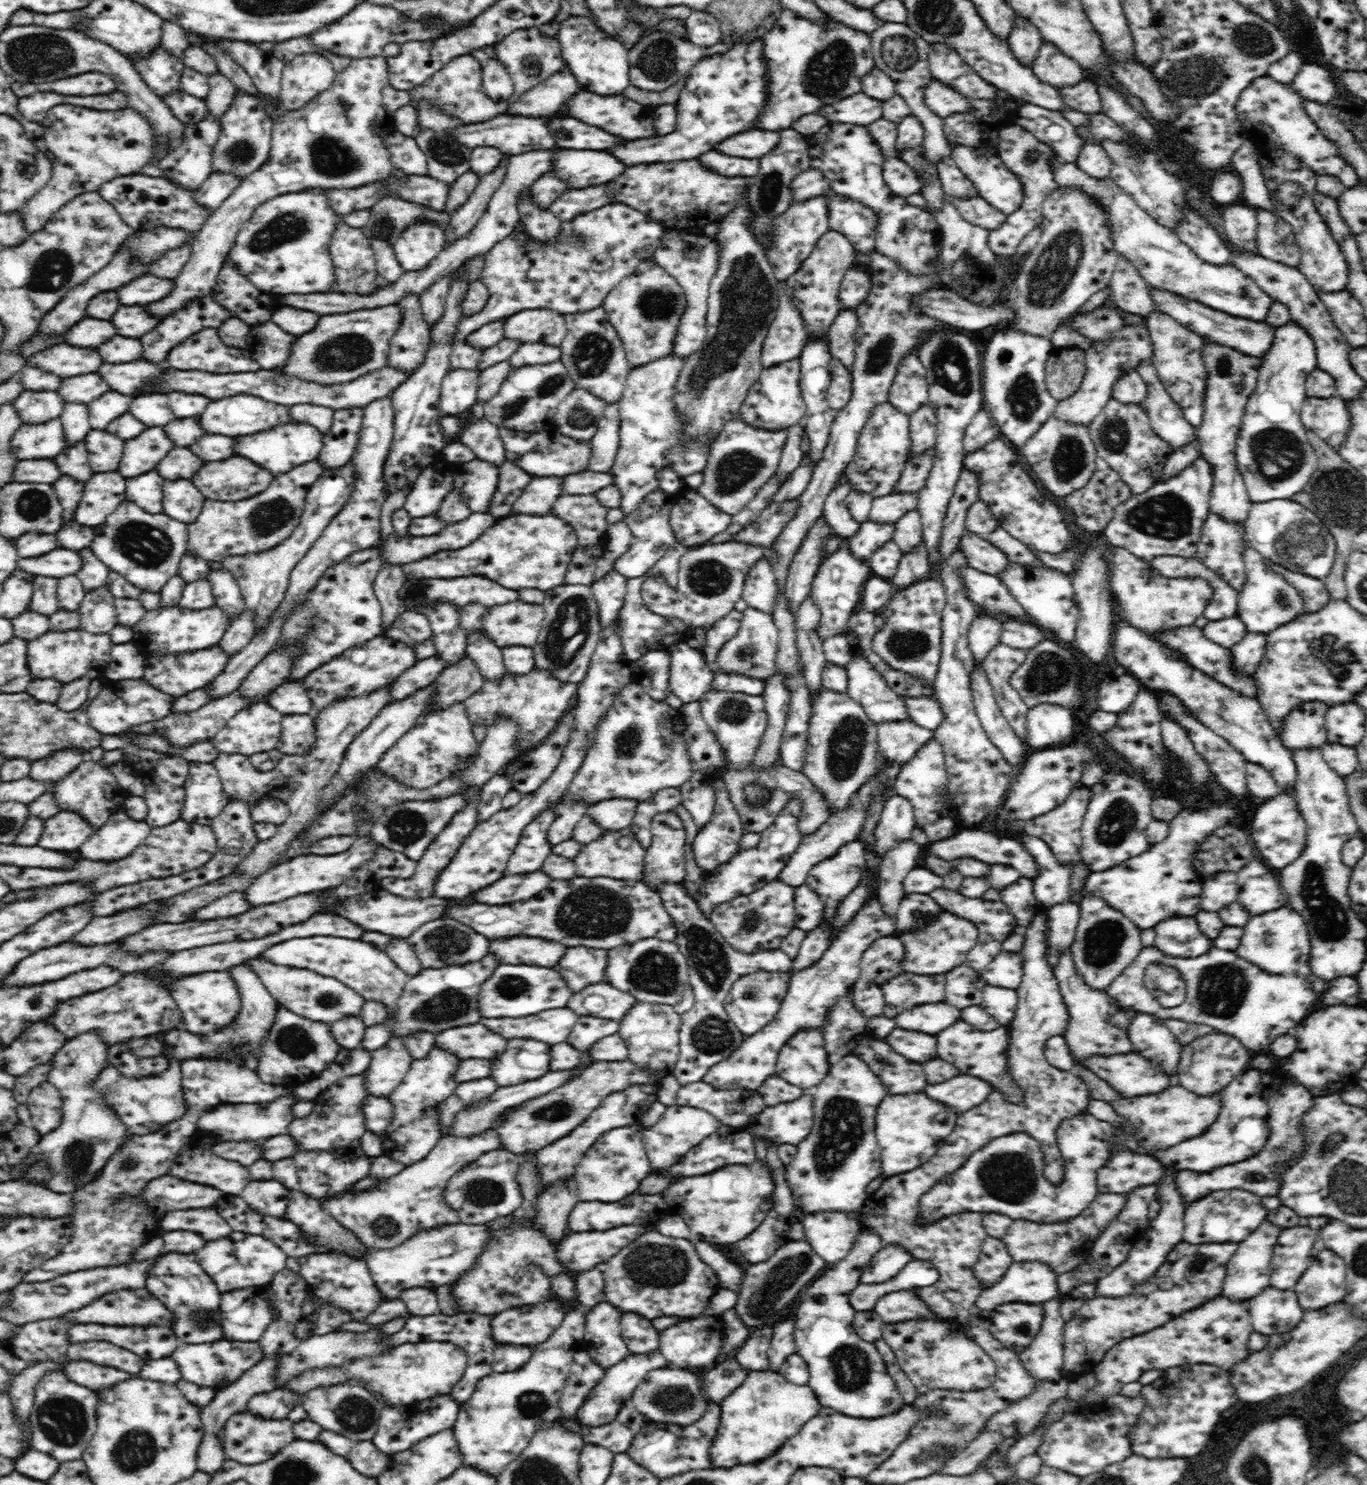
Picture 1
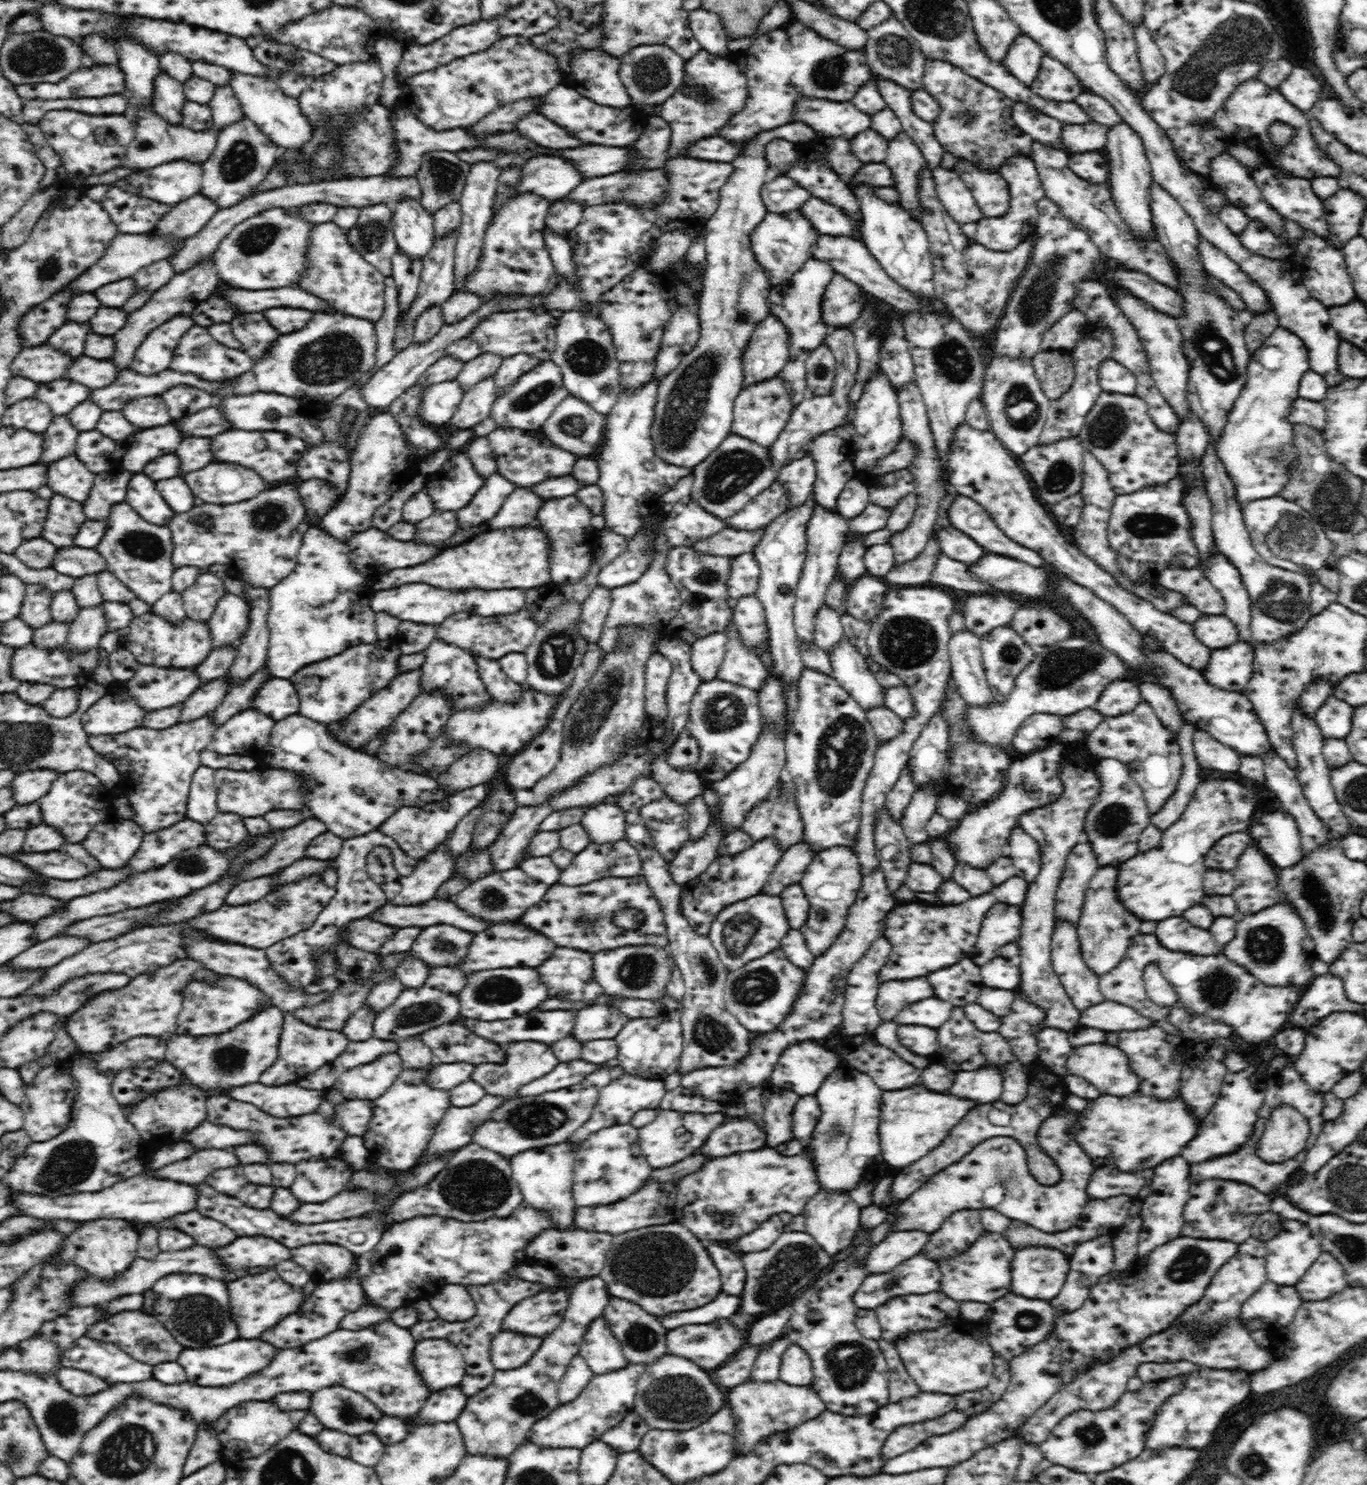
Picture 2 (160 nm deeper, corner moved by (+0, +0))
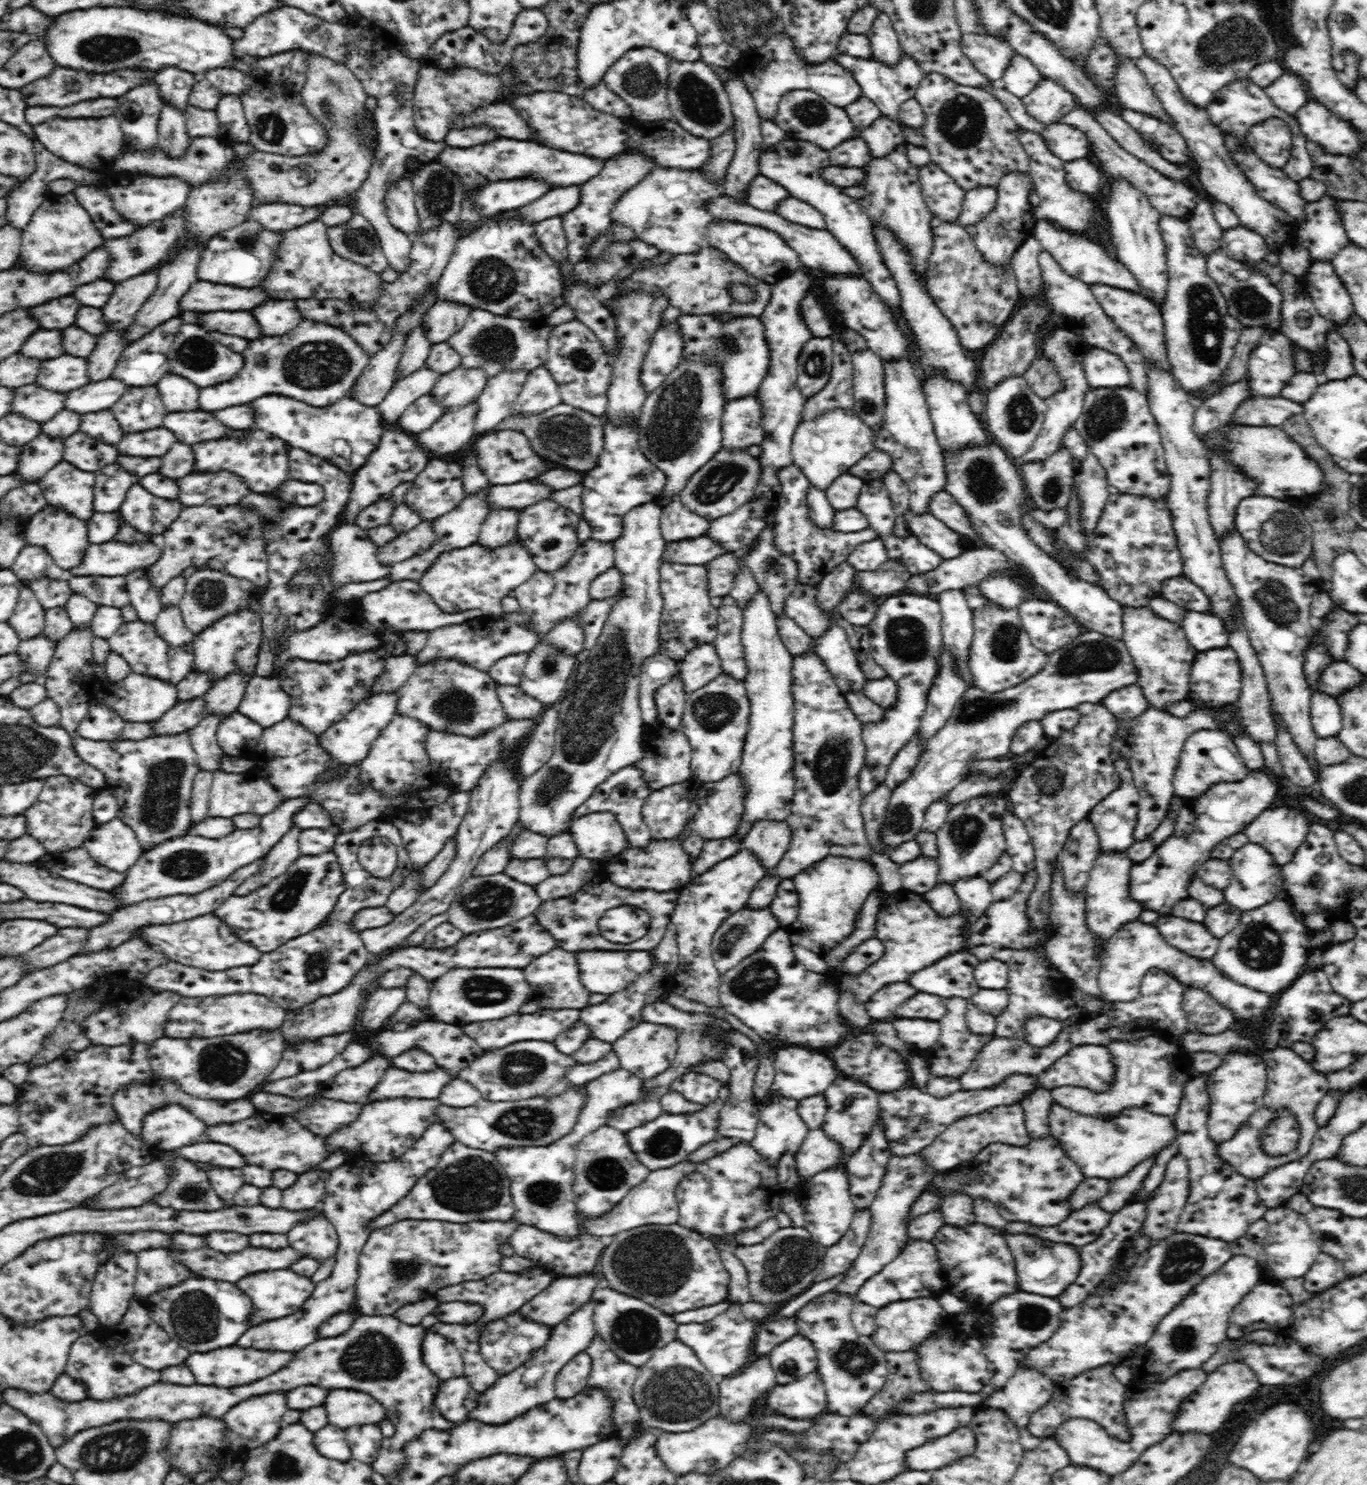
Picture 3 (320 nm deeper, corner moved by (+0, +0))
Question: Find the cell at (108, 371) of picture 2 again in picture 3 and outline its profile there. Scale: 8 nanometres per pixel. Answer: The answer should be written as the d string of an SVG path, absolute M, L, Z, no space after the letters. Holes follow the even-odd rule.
M65 354L43 360L40 366L34 383L48 391L68 393L90 383L87 360L80 356Z

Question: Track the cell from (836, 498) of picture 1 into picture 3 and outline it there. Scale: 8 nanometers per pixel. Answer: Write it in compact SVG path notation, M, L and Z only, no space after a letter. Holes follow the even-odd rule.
M835 408L812 420L799 422L792 439L791 455L793 464L801 469L811 484L825 492L839 476L874 449L874 431L856 416L853 409Z

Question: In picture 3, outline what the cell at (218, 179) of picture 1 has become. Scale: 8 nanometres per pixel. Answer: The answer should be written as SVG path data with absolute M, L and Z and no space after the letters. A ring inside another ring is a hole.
M183 206L174 214L160 218L159 221L150 222L148 226L138 228L132 234L105 240L103 247L110 253L110 259L112 259L110 272L106 272L105 280L116 284L160 267L182 237L185 237L185 208Z

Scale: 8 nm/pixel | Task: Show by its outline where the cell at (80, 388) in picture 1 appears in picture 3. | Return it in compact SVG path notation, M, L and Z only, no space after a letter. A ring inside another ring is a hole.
M29 384L16 389L10 414L19 414L36 422L46 422L64 409L66 394L48 391L40 384Z

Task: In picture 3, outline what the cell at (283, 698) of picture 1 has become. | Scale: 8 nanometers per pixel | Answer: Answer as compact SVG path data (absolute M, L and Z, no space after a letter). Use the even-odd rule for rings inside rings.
M254 674L246 685L237 711L266 729L288 717L290 701L275 676L260 677Z

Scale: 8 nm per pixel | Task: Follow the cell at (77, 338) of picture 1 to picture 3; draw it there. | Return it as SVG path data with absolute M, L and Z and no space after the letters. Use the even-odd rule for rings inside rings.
M36 330L28 340L22 344L19 353L22 356L32 357L36 360L58 358L64 355L62 331Z

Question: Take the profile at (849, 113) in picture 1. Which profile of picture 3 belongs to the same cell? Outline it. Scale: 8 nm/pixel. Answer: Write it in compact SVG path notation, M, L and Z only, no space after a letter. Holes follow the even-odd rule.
M791 90L785 94L778 103L773 121L784 130L788 139L806 140L828 151L858 136L855 124L844 108L830 104L811 90Z

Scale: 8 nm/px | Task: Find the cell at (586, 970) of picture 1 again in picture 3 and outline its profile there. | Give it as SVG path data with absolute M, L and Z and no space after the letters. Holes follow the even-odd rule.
M552 950L538 960L532 960L528 968L524 968L524 976L532 986L532 1000L538 1002L542 1008L586 1008L590 992L578 980L578 962L572 952L566 950Z

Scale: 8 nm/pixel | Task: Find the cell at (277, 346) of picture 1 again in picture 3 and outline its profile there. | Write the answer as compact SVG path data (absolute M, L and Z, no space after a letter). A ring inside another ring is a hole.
M217 310L218 312L204 312L200 314L198 325L206 332L220 332L245 340L258 340L264 335L260 332L258 322L250 312L227 312L226 310Z

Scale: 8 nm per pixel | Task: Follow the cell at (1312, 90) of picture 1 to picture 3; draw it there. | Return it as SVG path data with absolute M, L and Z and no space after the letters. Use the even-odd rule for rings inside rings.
M1284 73L1264 89L1269 99L1288 114L1294 114L1310 100L1305 82L1295 74Z

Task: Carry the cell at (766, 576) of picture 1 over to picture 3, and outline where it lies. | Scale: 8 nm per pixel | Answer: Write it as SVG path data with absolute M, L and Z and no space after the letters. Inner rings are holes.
M724 553L706 563L708 571L708 594L728 595L739 569L738 553Z

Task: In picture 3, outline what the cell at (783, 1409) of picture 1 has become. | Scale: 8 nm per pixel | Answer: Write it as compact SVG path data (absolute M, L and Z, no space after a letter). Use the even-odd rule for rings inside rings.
M809 1372L805 1377L769 1390L765 1404L792 1419L814 1419L827 1412L827 1398L820 1373Z

